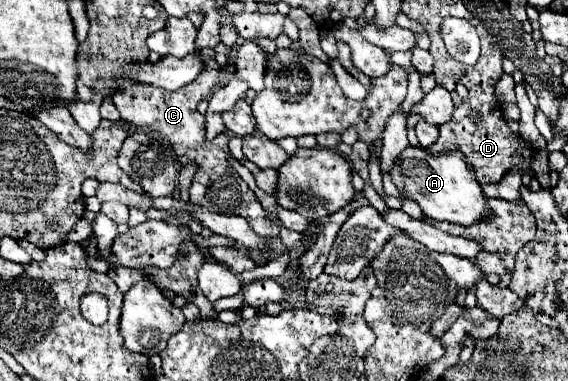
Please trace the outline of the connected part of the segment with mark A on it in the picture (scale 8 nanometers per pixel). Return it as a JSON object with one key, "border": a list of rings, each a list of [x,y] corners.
{"border":[[[410,146],[402,152],[390,176],[398,190],[406,198],[416,200],[422,212],[432,220],[446,220],[460,226],[472,226],[474,222],[480,222],[480,218],[492,216],[492,208],[488,206],[488,200],[476,180],[474,170],[458,152],[424,154],[420,148]]]}

